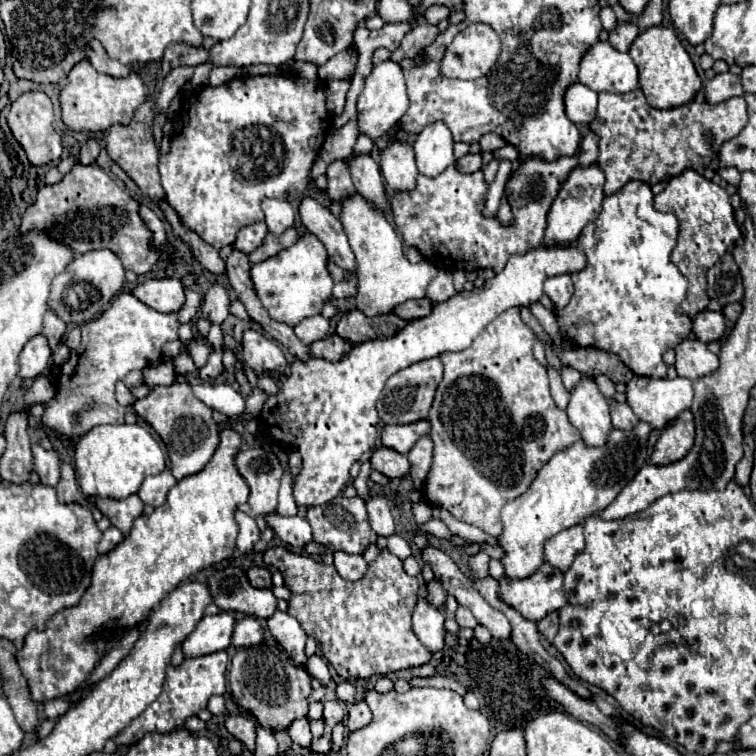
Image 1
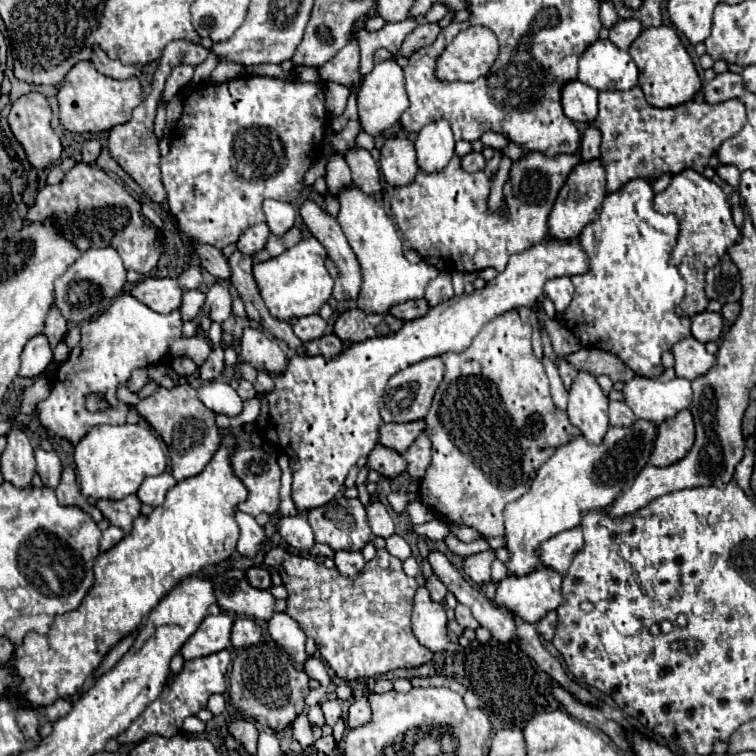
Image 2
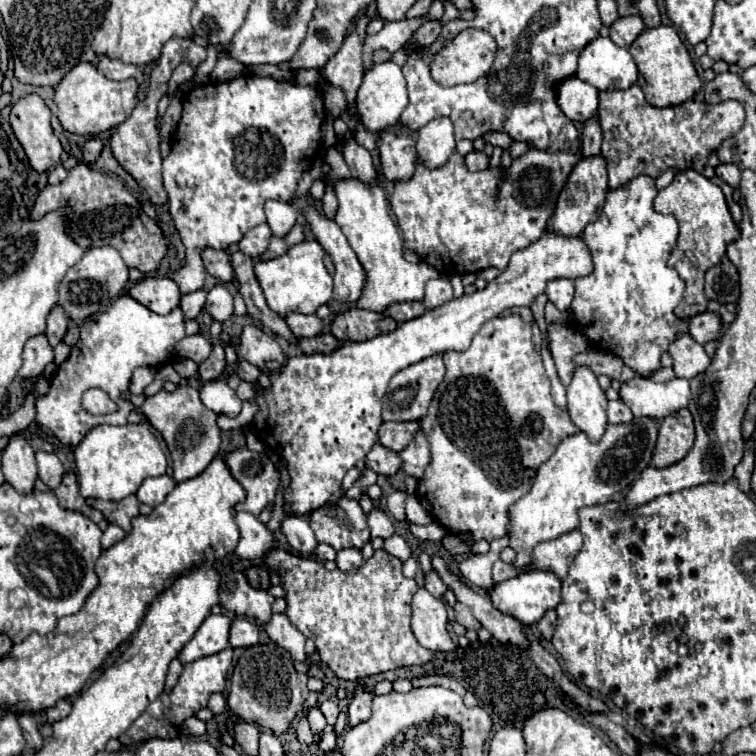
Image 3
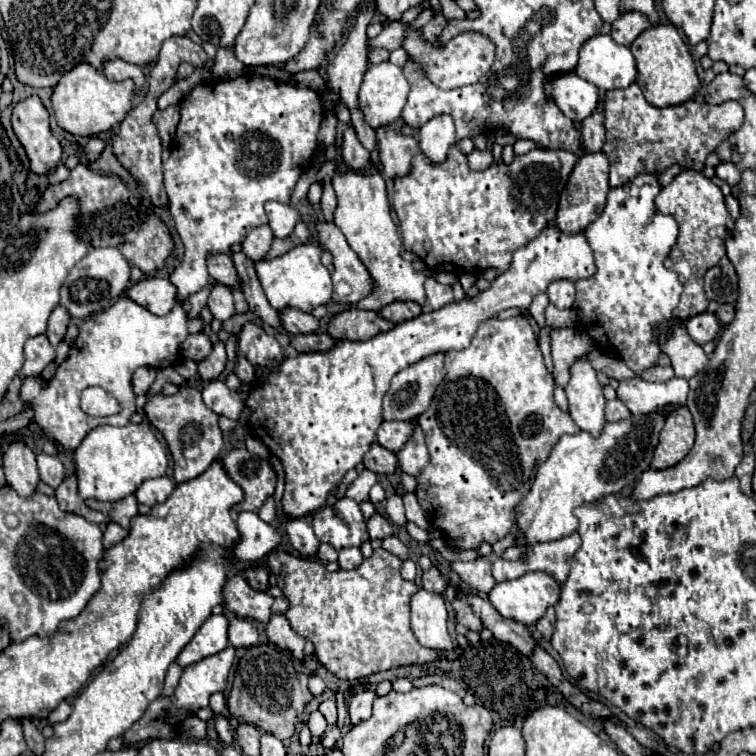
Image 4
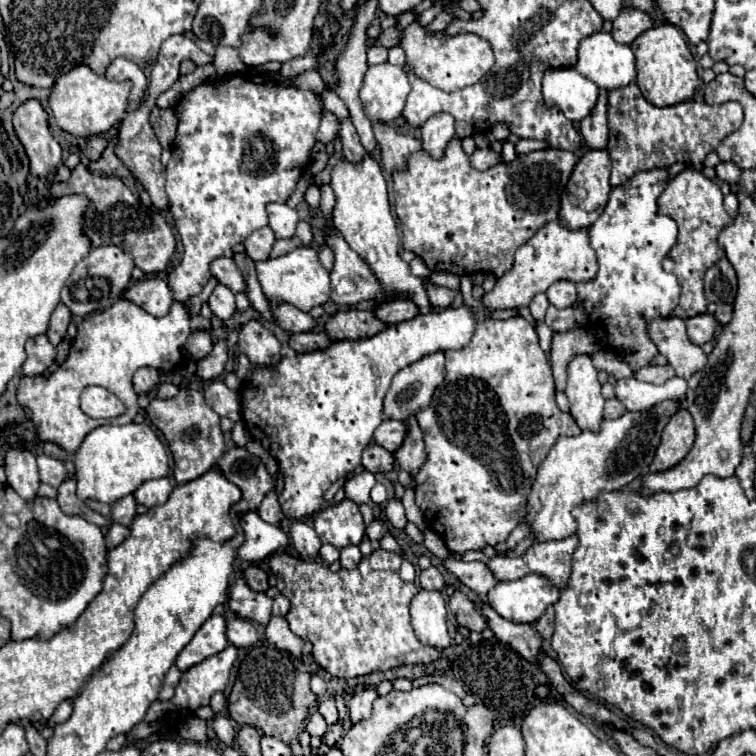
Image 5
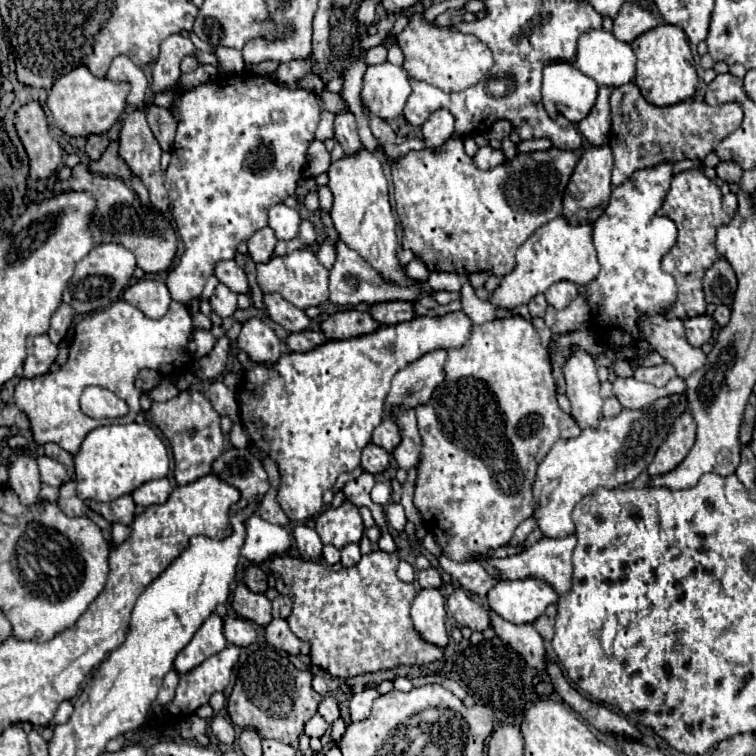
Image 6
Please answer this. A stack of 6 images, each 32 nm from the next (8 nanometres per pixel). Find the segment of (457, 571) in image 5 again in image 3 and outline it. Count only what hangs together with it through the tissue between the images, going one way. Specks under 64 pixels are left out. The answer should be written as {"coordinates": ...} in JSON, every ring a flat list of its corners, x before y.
{"coordinates":[[496,538,490,542,490,550,486,554,474,554,472,558,466,558,460,562,458,570,462,574,462,578,466,582,470,582,472,586,480,588,480,590,490,590,494,586,492,580,492,564,498,560,498,554,502,548,508,546,508,538]]}

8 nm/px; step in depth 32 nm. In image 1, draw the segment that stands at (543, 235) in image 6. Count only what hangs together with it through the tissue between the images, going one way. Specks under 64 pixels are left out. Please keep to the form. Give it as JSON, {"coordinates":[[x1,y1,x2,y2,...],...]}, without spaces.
{"coordinates":[[574,246,566,248,534,248,524,256,512,256,508,264,504,266,502,272,498,272,492,280,486,280,484,286,472,288,470,292,462,290,460,294,452,296,450,300,436,304,432,314,420,318,420,320,410,320,408,326,398,332,392,338,384,340,368,340,364,344,356,344,348,356,344,356,340,362,328,362,324,358,310,358,308,362,294,360,290,366,290,374,278,382,280,392,276,396,270,396,268,402,264,404,258,424,260,430,266,430,264,436,282,442,284,446,296,446,302,454,302,472,294,480,294,498,298,506,320,506,330,502,334,496,338,496,344,486,350,482,350,466,354,460,358,460,366,450,370,450,376,444,376,424,378,424,378,414,376,414,376,400,386,384,386,380,396,374,398,370,426,360,440,356,442,352,460,352,472,344,472,340,490,324,498,314,512,306,530,306,532,302,540,300,542,296,542,284,550,276,558,274,570,274,578,272,586,266,586,258,582,252,578,252]]}

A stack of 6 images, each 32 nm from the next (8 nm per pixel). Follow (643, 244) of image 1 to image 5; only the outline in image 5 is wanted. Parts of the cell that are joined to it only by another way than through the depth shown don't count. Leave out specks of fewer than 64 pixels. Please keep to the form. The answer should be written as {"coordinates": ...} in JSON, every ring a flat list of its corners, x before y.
{"coordinates":[[666,168,638,172,622,186,612,188,602,216,588,228,590,246,596,250,598,274,588,282,578,282,578,302,588,316,588,330,604,346,618,350,624,362,638,372,650,366,658,354,648,336,648,322,670,318,678,306,680,284,676,274,662,268,662,260,676,244,678,228,670,216,658,214,658,196,666,188]]}

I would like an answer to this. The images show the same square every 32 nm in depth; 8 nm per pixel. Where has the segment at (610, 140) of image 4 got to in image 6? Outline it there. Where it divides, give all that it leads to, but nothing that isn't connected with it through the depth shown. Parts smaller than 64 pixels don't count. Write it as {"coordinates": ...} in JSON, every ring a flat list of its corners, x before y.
{"coordinates":[[628,82,620,88,614,88,610,96,610,142,614,154,612,184,620,186,636,170,652,168,662,162,678,160,696,160,702,162,714,148,732,134,742,124,742,108,736,102,726,102,720,106,708,106,706,102,686,100,674,106,654,106,644,100,638,86]]}

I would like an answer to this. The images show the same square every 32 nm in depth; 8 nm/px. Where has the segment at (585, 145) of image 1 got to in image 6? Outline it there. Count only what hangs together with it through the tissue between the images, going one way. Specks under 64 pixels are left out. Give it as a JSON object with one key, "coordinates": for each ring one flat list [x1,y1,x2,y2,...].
{"coordinates":[[602,86,598,90,598,100,592,108,592,112,578,122,578,130,580,134,586,138,588,144,592,146,600,146,608,142,608,132,610,132,610,94,612,88]]}

